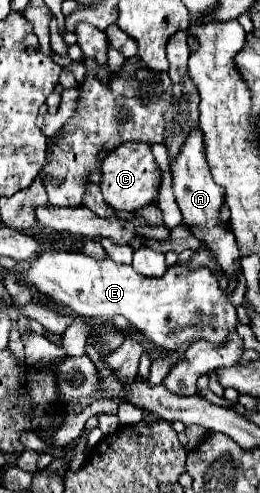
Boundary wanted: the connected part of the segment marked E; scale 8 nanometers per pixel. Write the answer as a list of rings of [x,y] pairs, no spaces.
[[[44,253],[40,257],[34,257],[26,271],[22,271],[22,281],[26,285],[32,285],[40,289],[48,299],[68,305],[68,311],[74,315],[80,315],[84,319],[100,319],[110,321],[116,315],[124,315],[140,333],[144,333],[150,341],[154,341],[158,347],[166,351],[176,351],[182,345],[190,345],[192,341],[206,339],[214,347],[222,347],[228,341],[228,333],[232,333],[238,325],[236,309],[228,303],[228,295],[222,295],[222,289],[218,285],[216,275],[210,273],[210,269],[188,269],[184,265],[168,267],[164,277],[144,277],[134,271],[132,265],[122,265],[112,259],[96,261],[82,253]]]

